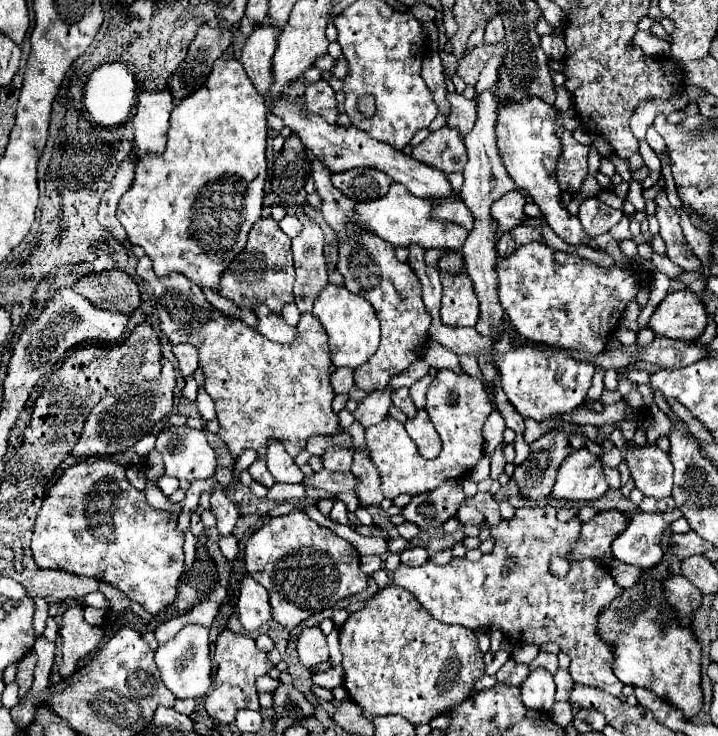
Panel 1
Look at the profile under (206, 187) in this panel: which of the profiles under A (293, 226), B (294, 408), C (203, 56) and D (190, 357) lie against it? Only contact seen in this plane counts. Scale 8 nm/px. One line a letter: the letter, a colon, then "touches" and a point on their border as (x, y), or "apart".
A: apart
B: touches (171, 272)
C: touches (204, 80)
D: apart

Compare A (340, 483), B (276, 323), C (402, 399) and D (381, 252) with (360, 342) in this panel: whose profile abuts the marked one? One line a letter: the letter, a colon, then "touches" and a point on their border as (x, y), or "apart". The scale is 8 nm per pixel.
A: apart
B: apart
C: apart
D: touches (376, 317)

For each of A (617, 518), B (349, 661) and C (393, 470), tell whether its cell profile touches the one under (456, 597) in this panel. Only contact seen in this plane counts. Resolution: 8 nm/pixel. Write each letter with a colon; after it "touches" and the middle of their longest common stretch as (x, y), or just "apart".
A: touches (575, 543)
B: touches (428, 610)
C: apart

